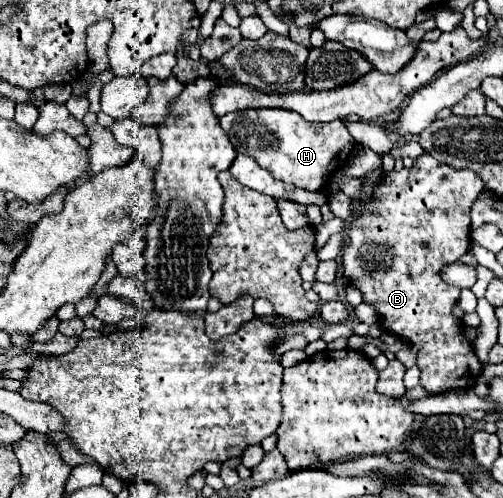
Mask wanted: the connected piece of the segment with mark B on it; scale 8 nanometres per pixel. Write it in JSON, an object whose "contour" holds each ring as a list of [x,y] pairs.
{"contour":[[[423,153],[415,159],[411,169],[401,169],[389,173],[387,181],[375,191],[379,199],[377,205],[365,205],[357,209],[357,217],[345,231],[345,251],[343,251],[343,275],[357,283],[363,291],[363,301],[375,305],[383,331],[391,331],[415,345],[421,345],[417,353],[417,367],[421,369],[421,383],[427,391],[441,393],[455,387],[473,387],[475,379],[481,375],[481,363],[473,353],[471,343],[463,337],[463,323],[451,315],[453,305],[459,299],[459,289],[443,283],[437,271],[443,265],[455,263],[471,247],[471,221],[469,209],[473,199],[483,189],[483,179],[475,171],[447,167],[435,161],[431,155]]]}

